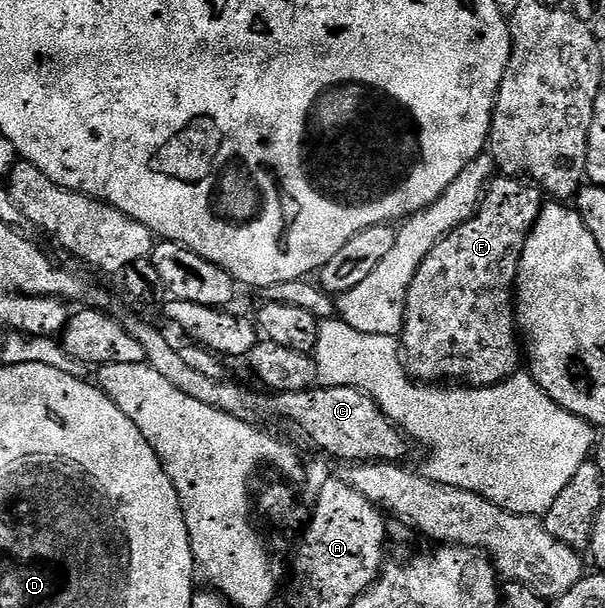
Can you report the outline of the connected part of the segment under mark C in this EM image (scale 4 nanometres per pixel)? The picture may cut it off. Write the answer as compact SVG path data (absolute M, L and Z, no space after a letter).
M123 307L114 309L113 315L143 346L146 362L157 369L161 377L165 377L171 385L177 385L177 389L181 389L183 393L205 401L205 405L213 405L213 409L221 409L246 423L263 421L259 419L284 419L285 422L300 427L321 450L328 451L335 459L399 463L407 455L407 436L379 408L377 401L373 401L373 397L369 397L361 389L316 385L303 391L272 393L266 389L254 391L253 388L242 387L239 383L227 383L228 381L207 377L200 370L192 369L183 359L182 350L178 346L175 348L149 320L142 319Z

